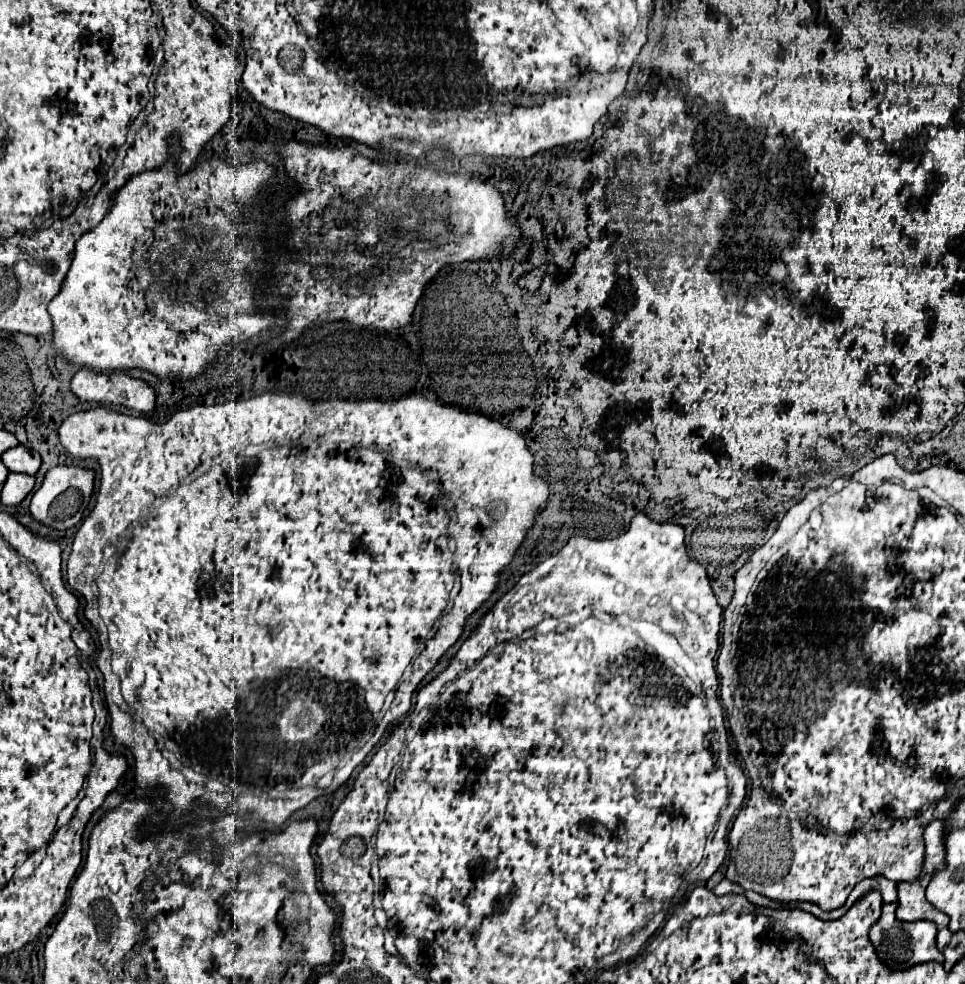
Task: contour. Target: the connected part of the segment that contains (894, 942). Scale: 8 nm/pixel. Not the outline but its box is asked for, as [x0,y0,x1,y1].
[870,902,944,968]

